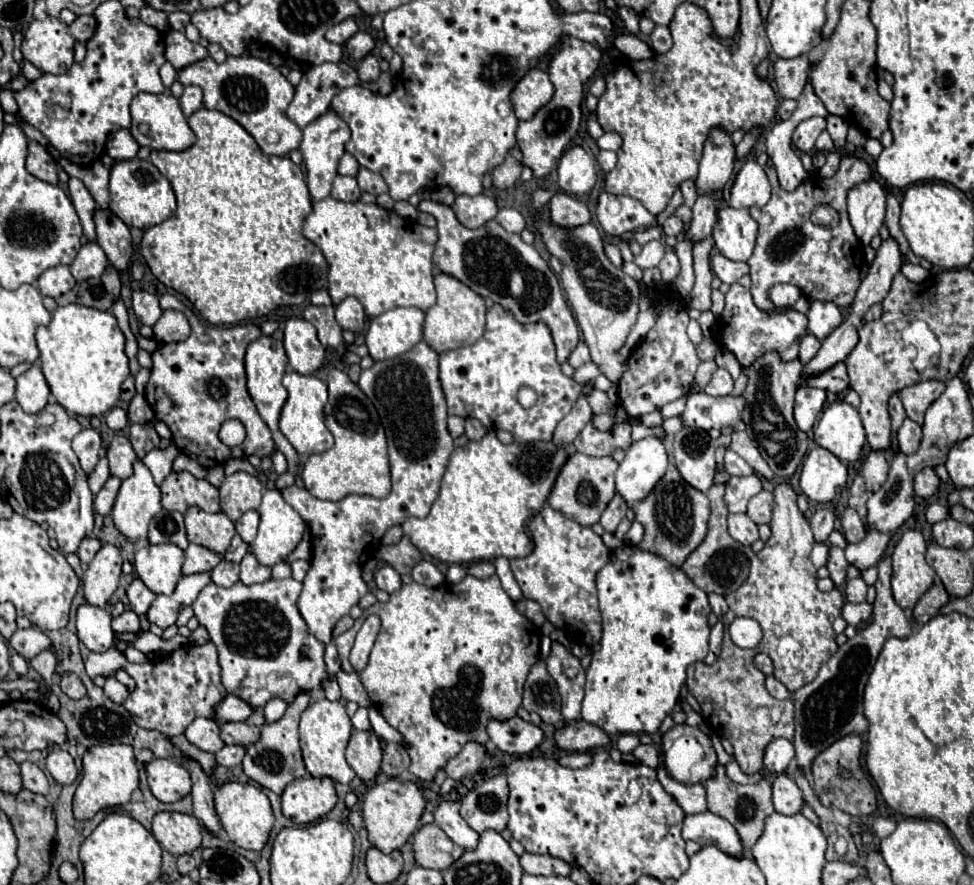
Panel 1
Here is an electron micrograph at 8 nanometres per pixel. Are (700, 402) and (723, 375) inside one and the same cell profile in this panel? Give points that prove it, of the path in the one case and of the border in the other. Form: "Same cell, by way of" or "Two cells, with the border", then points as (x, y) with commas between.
Two cells, with the border (703, 392), (706, 393), (706, 395), (713, 396), (726, 396), (732, 394)

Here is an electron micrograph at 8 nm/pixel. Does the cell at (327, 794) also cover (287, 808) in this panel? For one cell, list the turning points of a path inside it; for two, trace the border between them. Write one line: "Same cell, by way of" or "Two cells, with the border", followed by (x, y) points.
Same cell, by way of (325, 796)

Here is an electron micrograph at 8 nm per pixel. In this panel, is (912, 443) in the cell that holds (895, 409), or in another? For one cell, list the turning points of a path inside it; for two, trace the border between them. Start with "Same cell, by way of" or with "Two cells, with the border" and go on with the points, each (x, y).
Two cells, with the border (899, 452), (899, 448), (897, 448), (897, 430), (900, 428), (901, 422), (904, 421), (904, 419), (907, 416)

